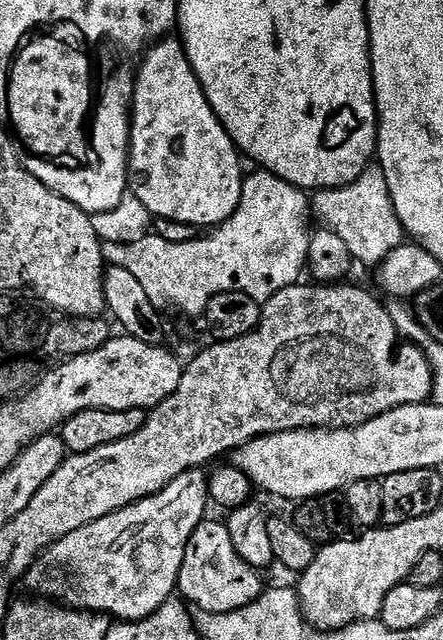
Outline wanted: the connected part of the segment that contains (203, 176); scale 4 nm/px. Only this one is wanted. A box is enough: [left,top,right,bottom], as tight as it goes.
[127,38,245,230]

